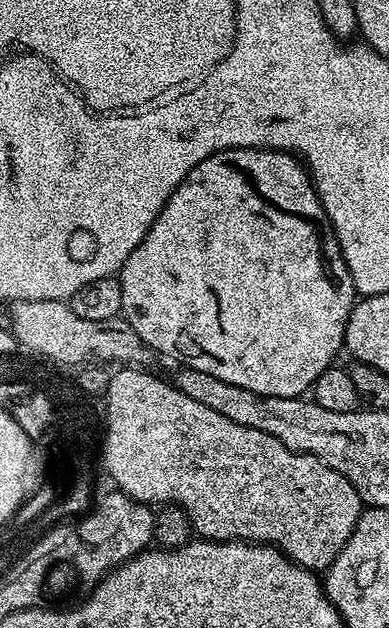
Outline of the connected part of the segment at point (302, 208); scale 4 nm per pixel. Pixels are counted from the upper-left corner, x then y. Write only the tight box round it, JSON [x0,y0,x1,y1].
[120,147,356,397]

